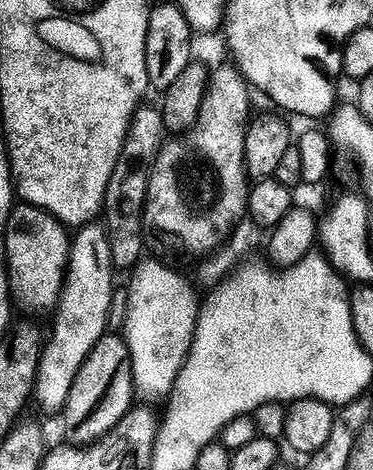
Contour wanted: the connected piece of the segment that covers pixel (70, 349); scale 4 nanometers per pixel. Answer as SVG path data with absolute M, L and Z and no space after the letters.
M96 223L81 228L77 233L80 234L77 237L75 235L74 240L71 242L71 255L69 257L71 265L68 269L63 294L55 314L55 316L57 315L56 327L52 339L49 343L47 340L42 349L34 394L35 404L40 404L42 412L56 413L56 415L63 414L66 403L70 399L70 391L74 387L74 379L78 375L82 363L86 363L90 351L106 336L108 315L114 292L114 285L112 285L114 270L111 261L111 243L108 233Z

